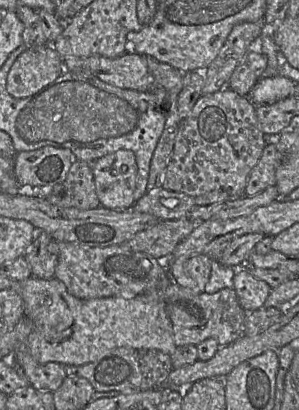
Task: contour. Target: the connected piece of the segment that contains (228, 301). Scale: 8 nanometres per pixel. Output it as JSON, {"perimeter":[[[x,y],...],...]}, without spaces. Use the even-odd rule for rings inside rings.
{"perimeter":[[[53,240],[48,249],[57,256],[54,278],[62,282],[76,298],[140,295],[161,297],[172,323],[173,339],[177,347],[197,346],[208,338],[215,339],[220,347],[227,346],[244,335],[247,313],[240,305],[233,288],[224,288],[216,293],[195,293],[171,279],[163,261],[149,254],[133,251],[122,244],[100,248]]]}

